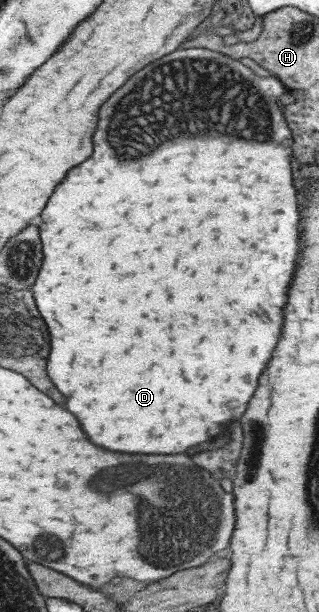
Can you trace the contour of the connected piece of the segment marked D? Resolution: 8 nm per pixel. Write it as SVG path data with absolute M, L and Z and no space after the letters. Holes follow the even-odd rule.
M196 47L196 48L187 48L187 49L183 49L183 48L182 48L182 49L180 49L180 50L176 50L176 51L174 51L174 53L170 53L170 55L166 55L166 57L162 57L162 59L158 59L158 60L156 60L156 61L153 61L153 62L152 62L152 63L150 63L150 65L147 65L147 66L146 66L146 67L145 67L145 68L144 68L144 69L141 69L141 71L140 71L140 73L138 73L138 72L136 72L136 75L134 75L134 77L132 77L132 79L130 79L130 81L128 81L128 83L126 83L126 85L124 85L124 87L122 87L122 89L120 89L120 91L118 91L118 93L116 93L116 97L112 97L112 99L110 99L110 101L106 101L106 105L104 105L104 107L102 107L102 127L100 127L100 129L98 129L98 133L96 133L96 137L94 137L94 145L96 145L96 149L94 149L94 157L90 157L90 161L84 161L84 163L82 163L82 165L78 165L78 167L74 167L74 169L72 169L72 173L70 173L70 177L66 177L66 181L62 181L62 185L58 185L58 189L56 189L56 193L54 193L54 197L52 197L52 199L50 199L50 205L48 205L48 207L46 207L46 213L44 213L44 214L43 214L43 215L42 215L42 216L41 216L41 217L42 217L42 225L40 225L40 227L39 227L39 228L40 228L40 237L42 237L42 245L44 245L44 255L46 255L46 259L44 259L44 267L42 267L42 271L40 271L40 277L38 277L38 281L36 281L36 285L34 285L34 287L31 287L31 288L30 288L30 289L34 289L34 295L36 295L36 301L38 301L38 309L40 309L40 311L42 311L42 315L44 315L44 317L46 317L46 323L48 323L48 325L50 325L50 333L52 333L52 355L50 355L50 377L52 377L52 381L54 381L54 383L56 383L56 385L58 385L58 391L60 391L60 393L64 393L64 395L66 395L66 399L68 399L68 409L70 409L70 411L72 411L72 413L74 413L74 415L76 415L76 417L78 417L78 421L82 421L82 427L84 427L84 429L86 429L86 433L90 433L90 441L94 441L94 445L102 445L102 449L110 449L110 451L120 451L120 453L142 453L142 455L178 455L178 453L186 453L186 451L188 451L188 449L192 449L192 447L196 447L196 445L202 445L202 443L206 443L206 441L210 441L210 439L212 439L212 437L216 437L216 435L218 435L218 433L222 433L222 431L224 431L224 425L226 425L226 426L228 426L228 425L229 425L229 424L230 424L230 423L232 423L232 421L234 421L234 419L240 419L240 417L244 417L244 413L246 413L246 411L248 411L248 403L250 403L250 399L252 399L252 397L254 397L254 393L256 393L256 389L258 389L258 387L260 387L260 377L262 377L262 373L264 373L264 371L266 371L266 369L268 369L268 365L270 365L270 361L272 361L272 357L274 357L274 351L276 351L276 345L278 345L278 341L280 341L280 337L282 337L282 331L284 331L284 309L286 309L286 305L288 305L288 291L290 291L290 283L292 283L292 279L294 279L294 273L296 273L296 269L298 269L298 265L299 265L299 263L298 263L298 261L300 261L300 257L302 257L302 236L301 236L301 229L300 229L300 220L302 220L302 215L301 215L301 211L300 211L300 208L301 208L301 207L300 207L300 206L298 206L298 189L296 189L296 185L294 185L294 165L292 165L292 163L294 163L294 161L292 161L292 153L294 153L294 151L292 151L292 145L294 145L294 133L292 133L292 129L290 129L290 125L288 125L288 123L286 123L286 117L284 117L284 113L282 113L282 109L280 109L280 105L278 105L278 97L282 97L282 95L284 95L284 93L286 93L286 87L284 87L284 83L282 83L282 81L280 81L280 78L277 78L277 77L276 77L276 76L274 76L274 75L271 75L271 76L268 76L268 77L259 77L259 76L258 76L258 75L256 75L256 73L254 73L254 71L252 71L252 69L250 69L250 67L246 67L246 65L243 65L243 64L242 64L242 63L240 63L240 61L238 61L238 59L236 59L236 58L235 58L235 57L229 57L229 56L228 56L228 55L225 55L225 54L224 54L224 53L220 53L220 52L217 52L217 51L211 51L211 50L210 50L210 49L205 49L205 48L202 48L202 47ZM116 105L118 105L118 139L116 139ZM132 109L134 109L134 155L132 155ZM246 129L254 129L254 131L252 131L252 139L254 139L254 141L258 141L258 143L260 143L260 147L238 147L238 163L236 163L236 147L234 147L234 143L232 143L232 141L234 141L234 139L236 139L236 143L242 143L242 141L244 141L244 133L248 133L248 131L246 131ZM244 229L246 229L246 233L248 233L248 235L246 235L246 237L248 237L248 239L244 239L244 237L242 237L242 233L244 233Z

